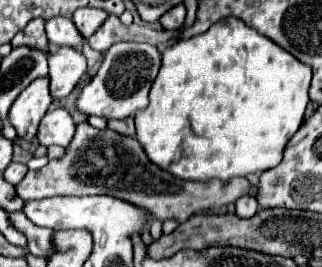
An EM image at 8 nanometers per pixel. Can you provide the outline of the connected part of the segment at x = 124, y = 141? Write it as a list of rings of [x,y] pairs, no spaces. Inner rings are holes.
[[[87,121],[77,125],[75,135],[73,135],[71,143],[65,147],[65,155],[61,159],[51,159],[43,169],[29,171],[23,177],[23,181],[17,185],[17,195],[23,201],[37,201],[37,199],[55,197],[55,195],[111,195],[111,197],[117,197],[117,199],[123,199],[123,201],[129,201],[133,205],[147,209],[151,213],[151,217],[157,217],[159,221],[175,219],[179,223],[187,221],[191,215],[195,215],[199,211],[235,203],[239,197],[247,195],[249,191],[251,191],[251,183],[247,181],[247,177],[233,177],[231,181],[225,181],[225,183],[217,181],[217,179],[211,179],[207,183],[177,179],[171,173],[157,167],[155,163],[151,163],[141,147],[141,143],[135,137],[121,135],[113,129],[97,129],[97,127],[91,127]]]

